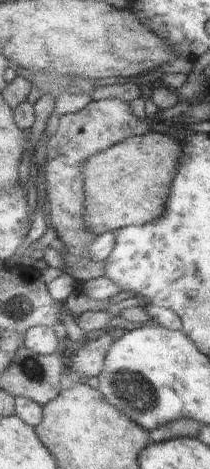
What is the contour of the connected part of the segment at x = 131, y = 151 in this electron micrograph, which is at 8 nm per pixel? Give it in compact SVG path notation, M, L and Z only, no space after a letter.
M150 131L133 135L121 143L93 153L83 163L83 219L87 229L91 229L93 235L100 236L127 226L155 221L163 213L173 175L177 171L177 165L181 163L181 147L179 139Z

